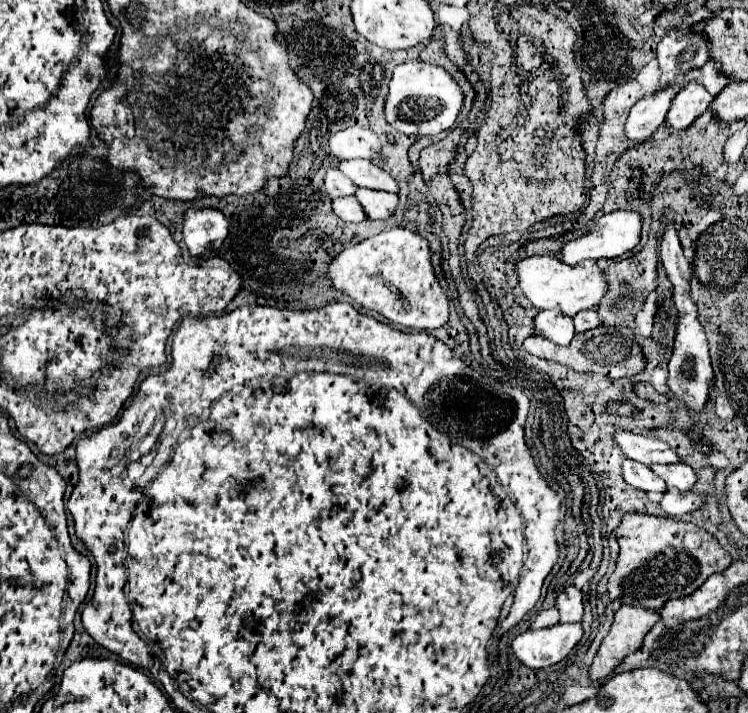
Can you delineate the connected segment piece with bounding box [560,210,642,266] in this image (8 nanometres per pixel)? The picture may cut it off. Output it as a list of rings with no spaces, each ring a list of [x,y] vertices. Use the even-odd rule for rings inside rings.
[[[614,210],[600,218],[600,228],[594,228],[586,236],[564,244],[560,252],[560,260],[564,260],[570,266],[576,266],[584,260],[620,258],[636,248],[636,244],[640,242],[640,232],[642,232],[642,216],[638,210]]]

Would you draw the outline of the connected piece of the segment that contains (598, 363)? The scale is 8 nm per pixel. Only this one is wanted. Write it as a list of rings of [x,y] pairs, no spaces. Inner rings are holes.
[[[598,326],[594,330],[580,332],[574,336],[570,346],[566,346],[566,348],[552,344],[550,340],[546,340],[542,336],[530,336],[524,340],[524,348],[538,358],[560,362],[576,372],[600,372],[612,380],[632,378],[646,368],[646,356],[642,354],[638,340],[634,338],[632,328],[628,328],[628,326]]]

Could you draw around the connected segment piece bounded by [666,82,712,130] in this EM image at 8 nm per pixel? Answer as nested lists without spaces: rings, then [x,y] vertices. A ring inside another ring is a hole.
[[[692,82],[686,88],[682,88],[682,92],[678,92],[666,116],[666,122],[676,130],[686,130],[700,114],[706,112],[706,108],[710,106],[710,100],[712,98],[708,90]]]

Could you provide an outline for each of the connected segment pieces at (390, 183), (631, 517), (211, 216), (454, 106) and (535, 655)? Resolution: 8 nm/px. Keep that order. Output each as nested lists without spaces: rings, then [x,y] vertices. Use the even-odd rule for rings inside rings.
[[[346,160],[340,164],[340,170],[360,188],[398,194],[396,180],[388,172],[384,172],[382,168],[372,164],[370,160]]]
[[[626,512],[616,530],[616,540],[620,544],[620,554],[618,554],[616,570],[608,580],[608,596],[612,600],[620,600],[622,604],[636,604],[648,610],[660,610],[670,598],[682,598],[692,594],[702,586],[702,582],[710,574],[728,568],[732,562],[732,556],[704,528],[698,528],[696,524],[682,522],[682,520],[664,518],[664,516]]]
[[[188,210],[184,222],[184,244],[198,258],[206,250],[218,250],[228,236],[228,220],[220,210]]]
[[[420,60],[404,62],[394,68],[394,76],[390,80],[386,118],[388,124],[400,134],[434,136],[452,128],[452,124],[460,114],[462,102],[464,102],[462,88],[442,66],[420,62]]]
[[[580,622],[554,624],[542,630],[528,630],[518,634],[512,642],[514,654],[528,668],[544,668],[564,660],[580,642],[584,630]]]

